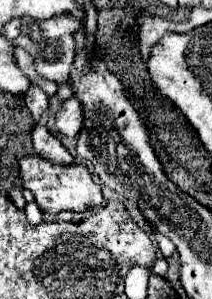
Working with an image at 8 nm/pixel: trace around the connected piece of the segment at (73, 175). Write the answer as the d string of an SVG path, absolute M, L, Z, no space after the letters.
M31 155L21 159L21 183L25 189L29 189L41 211L45 213L61 213L61 211L87 211L91 207L101 205L101 187L93 181L87 165L83 163L71 163L71 165L55 165L39 155Z

